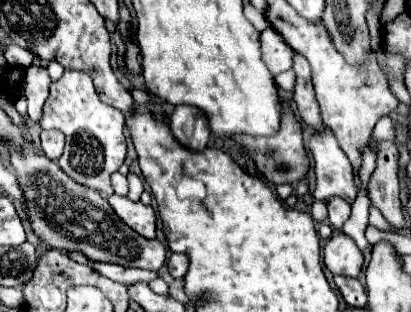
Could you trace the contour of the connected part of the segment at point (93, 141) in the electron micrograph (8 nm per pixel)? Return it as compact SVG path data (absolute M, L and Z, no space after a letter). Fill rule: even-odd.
M66 70L58 82L52 82L40 126L44 130L58 128L66 134L66 148L58 158L58 164L72 180L100 192L102 198L114 194L110 186L110 174L116 172L126 158L124 114L100 102L90 74L80 70Z

